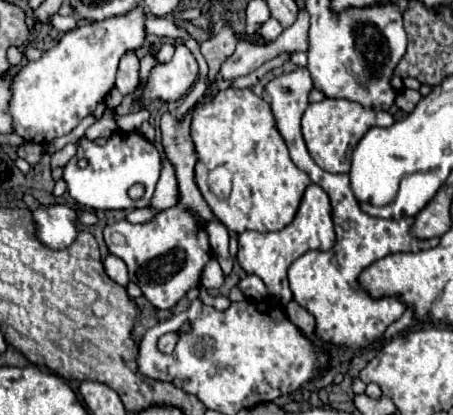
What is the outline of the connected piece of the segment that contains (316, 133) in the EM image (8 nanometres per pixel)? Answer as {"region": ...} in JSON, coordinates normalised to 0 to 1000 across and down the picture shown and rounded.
{"region":[[[720,234],[706,248],[684,248],[667,282],[667,325],[680,354],[684,378],[702,402],[724,417],[768,417],[773,378],[790,340],[821,306],[861,306],[870,282],[857,267],[826,267],[821,258],[804,258],[786,243],[768,239],[728,239]]]}

